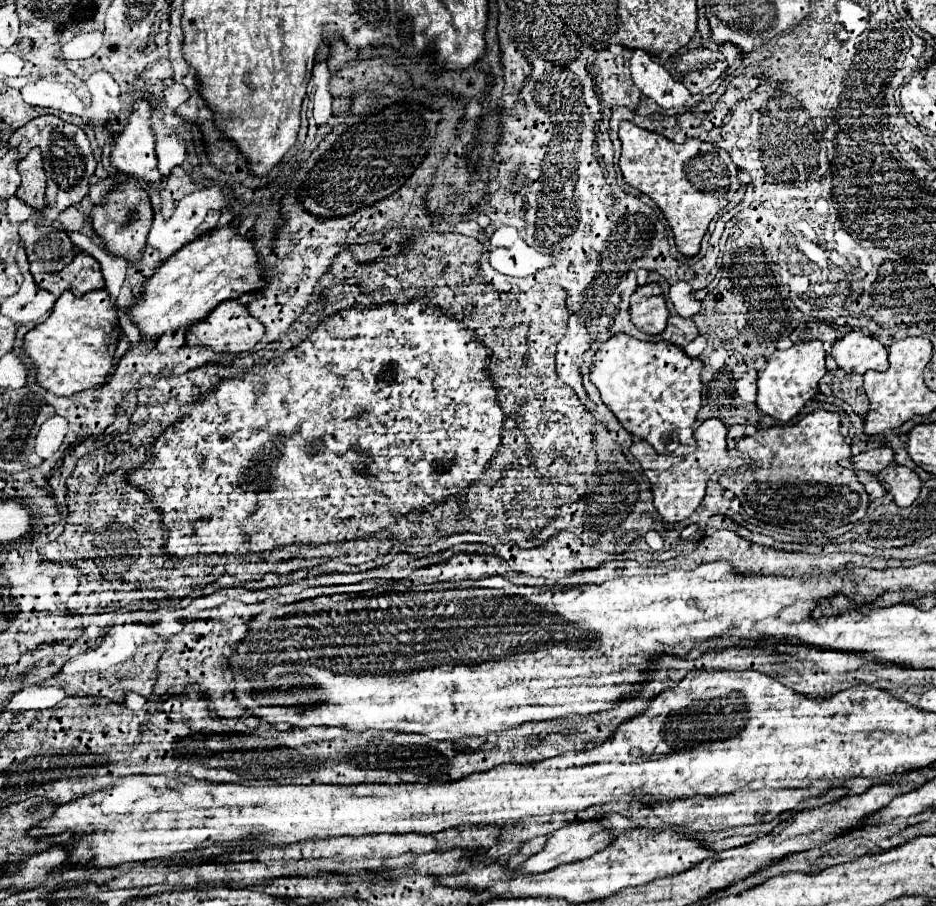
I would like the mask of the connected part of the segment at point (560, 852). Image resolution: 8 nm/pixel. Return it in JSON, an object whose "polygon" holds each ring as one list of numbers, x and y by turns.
{"polygon":[[578,821,570,823,556,833,552,833,546,841,546,847,528,857,516,871,522,873,542,873,552,871,562,863,576,863,588,859,590,855,602,851,614,835,602,827,600,821]]}

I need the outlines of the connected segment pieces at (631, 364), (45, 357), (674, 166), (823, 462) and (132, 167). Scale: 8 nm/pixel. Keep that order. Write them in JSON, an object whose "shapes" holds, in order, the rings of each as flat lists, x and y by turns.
{"shapes":[[[620,333,612,335,598,347,596,355,592,357,590,379,598,387,602,401,628,433,650,443,660,455,688,455,696,449,692,425,700,405,700,371,702,361,688,357,680,347,674,347,672,343,648,343]],[[94,289,82,297,66,291,58,297,50,317,26,333,24,351,36,367,36,379,42,387,50,393,70,397,106,383,116,369,114,355,122,337,116,305,108,289]],[[630,121,620,123,620,171,624,179,638,191,650,195,672,225,676,247,682,255,694,257,700,241,722,207,726,207,740,187,738,167,730,155,712,143,688,139,678,145,658,133,636,127]],[[814,411,806,415,796,425,778,425,770,427,766,431,760,431,754,437,744,437,736,445,738,451,748,453,752,463,744,473,736,475,722,475,720,485,722,489,732,491,744,511,770,525,778,525,784,529,804,529,804,531,830,531,836,527,842,527,852,521,860,521,866,515,868,509,868,493,864,491,864,485,856,479,856,473,850,469,840,467,840,459,852,457,850,445,840,435,840,419,838,413,830,411]],[[138,99,136,103,132,103,132,113,128,117,128,125,124,127,124,131,114,139,114,147,112,147,112,167,128,173,136,179,144,179,148,183,160,183,160,171,158,171,158,163,156,163,156,151,154,151,154,143,156,137,152,133,152,109,154,105,150,103,150,99]]]}

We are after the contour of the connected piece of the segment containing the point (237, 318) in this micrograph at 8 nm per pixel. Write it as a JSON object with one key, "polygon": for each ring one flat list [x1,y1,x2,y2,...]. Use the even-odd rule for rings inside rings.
{"polygon":[[222,301,218,307,214,307,214,311,210,311,210,315,206,315,206,319,194,323,194,327,188,327,186,343,204,345,216,351,240,353,240,351,250,351,262,339,262,335,264,335,264,325,250,315,246,305,238,301]]}

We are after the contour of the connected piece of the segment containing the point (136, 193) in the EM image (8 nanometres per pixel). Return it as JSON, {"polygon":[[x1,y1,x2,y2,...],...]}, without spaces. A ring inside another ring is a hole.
{"polygon":[[128,179,120,185,116,185,112,191,108,191,102,199,104,203,94,205,90,211,92,227,98,237,104,239,106,249,118,257,124,257,128,261,140,261,142,249,146,245,146,237,152,225,152,207,148,193,142,189,142,185,136,179],[138,211,138,219,132,221,132,213]]}

